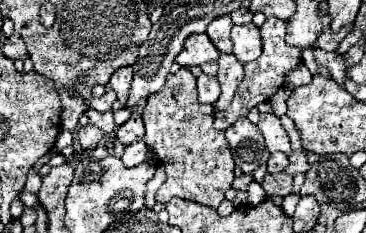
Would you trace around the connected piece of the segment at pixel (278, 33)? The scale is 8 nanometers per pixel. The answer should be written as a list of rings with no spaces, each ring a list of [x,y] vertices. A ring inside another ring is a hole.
[[[273,16],[267,18],[267,22],[261,26],[261,40],[263,40],[263,54],[259,56],[259,60],[249,62],[249,64],[245,66],[245,78],[243,78],[243,82],[239,84],[237,94],[235,94],[233,102],[229,104],[229,108],[215,114],[215,122],[213,122],[213,124],[215,124],[217,130],[229,128],[235,120],[245,118],[251,108],[255,108],[255,106],[261,104],[261,102],[267,102],[267,100],[283,86],[285,74],[303,62],[299,48],[291,48],[291,46],[285,42],[285,22],[283,22],[283,20],[273,18]]]

